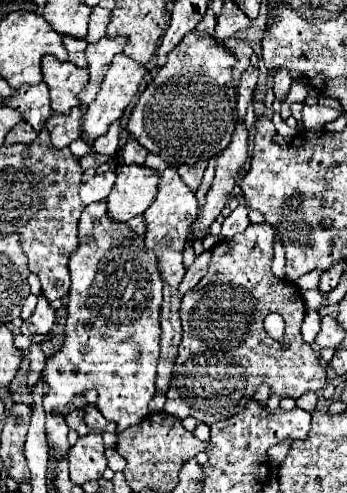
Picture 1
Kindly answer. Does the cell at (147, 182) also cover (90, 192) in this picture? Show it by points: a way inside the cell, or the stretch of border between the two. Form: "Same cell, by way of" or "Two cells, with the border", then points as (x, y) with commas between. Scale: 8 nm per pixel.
Two cells, with the border (106, 201), (108, 199), (108, 196), (110, 195), (110, 192), (114, 189), (114, 184), (117, 180), (117, 174)

